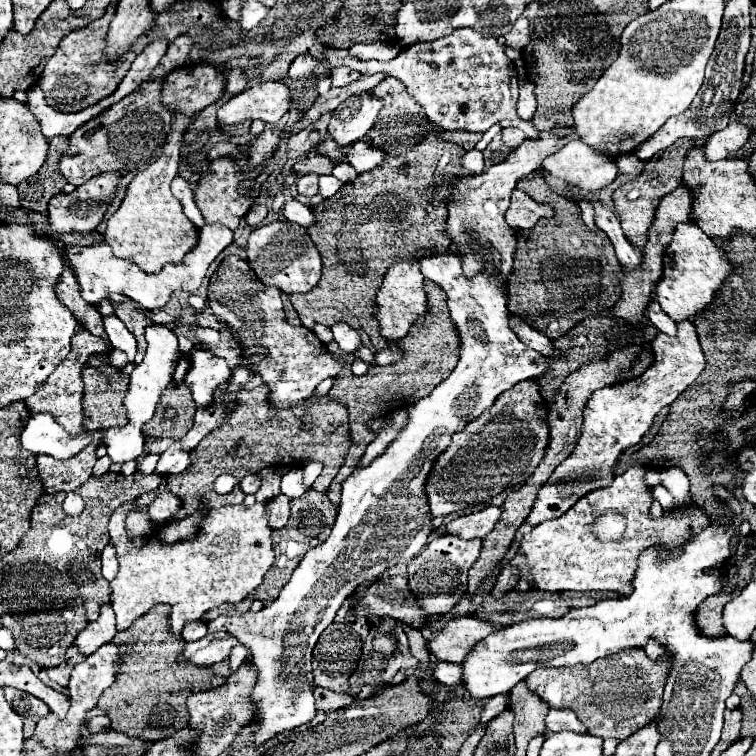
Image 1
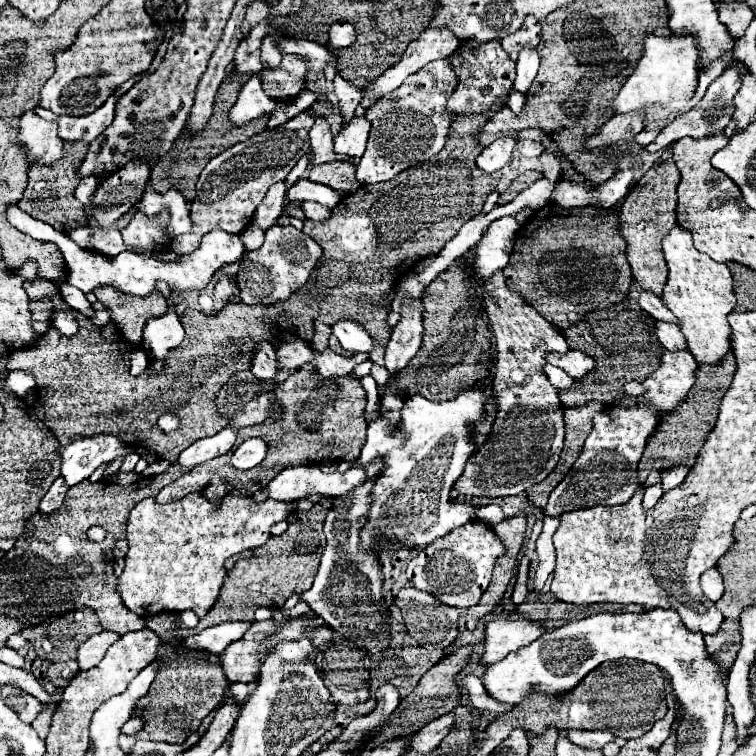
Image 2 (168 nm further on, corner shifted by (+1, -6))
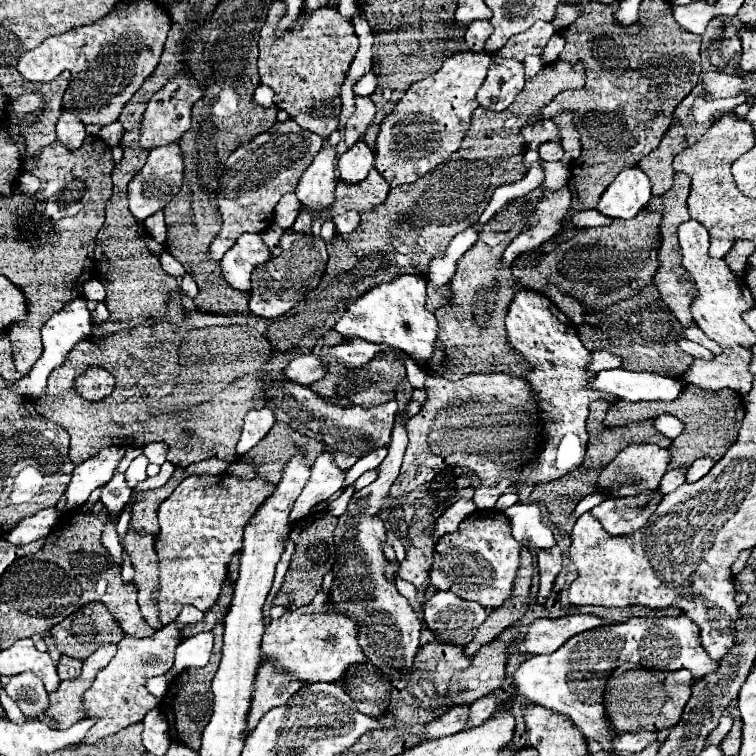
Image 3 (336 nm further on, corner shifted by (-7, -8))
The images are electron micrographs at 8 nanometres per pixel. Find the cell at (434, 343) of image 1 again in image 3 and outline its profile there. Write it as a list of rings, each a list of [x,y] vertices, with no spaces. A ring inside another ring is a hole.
[[[516,198],[508,202],[506,208],[496,212],[480,230],[478,242],[468,250],[460,260],[456,274],[450,282],[454,292],[452,304],[434,312],[440,328],[436,338],[434,358],[428,362],[426,370],[430,374],[444,374],[448,380],[460,380],[472,372],[490,374],[518,374],[530,370],[530,364],[508,346],[504,318],[508,306],[514,298],[514,290],[522,290],[524,286],[514,278],[510,266],[502,264],[502,254],[506,246],[516,238],[518,232],[526,226],[526,220],[534,212],[534,206],[528,206],[528,198]]]

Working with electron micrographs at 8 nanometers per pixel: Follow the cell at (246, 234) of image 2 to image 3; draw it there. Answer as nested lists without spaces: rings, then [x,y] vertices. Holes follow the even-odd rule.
[[[272,224],[272,226],[262,234],[264,242],[266,242],[266,244],[268,244],[268,248],[272,250],[272,256],[278,256],[278,254],[280,254],[280,236],[282,236],[284,232],[286,232],[284,228],[280,228],[280,226]]]

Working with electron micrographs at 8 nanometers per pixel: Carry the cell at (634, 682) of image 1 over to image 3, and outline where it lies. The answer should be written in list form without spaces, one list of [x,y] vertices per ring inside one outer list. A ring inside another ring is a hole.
[[[628,670],[622,676],[616,676],[616,672],[610,676],[610,690],[604,692],[604,704],[608,706],[608,714],[612,720],[612,728],[616,732],[662,732],[674,728],[684,712],[684,706],[692,694],[694,678],[688,670],[676,670],[676,672],[660,672],[660,670]]]

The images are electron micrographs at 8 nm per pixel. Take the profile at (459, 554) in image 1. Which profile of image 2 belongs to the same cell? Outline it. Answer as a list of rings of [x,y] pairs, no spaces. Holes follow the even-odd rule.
[[[470,520],[468,524],[454,528],[440,540],[432,542],[428,548],[420,550],[408,562],[406,576],[414,584],[414,588],[430,592],[438,602],[452,608],[470,608],[478,604],[484,588],[488,588],[494,562],[500,554],[504,554],[504,546],[500,544],[492,528],[478,520]]]

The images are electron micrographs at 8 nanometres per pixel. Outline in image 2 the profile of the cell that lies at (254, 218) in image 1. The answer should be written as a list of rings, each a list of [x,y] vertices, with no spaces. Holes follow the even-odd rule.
[[[285,182],[273,184],[270,186],[270,190],[266,192],[264,200],[260,202],[260,206],[256,208],[256,214],[254,214],[254,224],[258,224],[262,230],[266,230],[268,226],[276,224],[276,220],[282,216],[284,192],[286,192]]]

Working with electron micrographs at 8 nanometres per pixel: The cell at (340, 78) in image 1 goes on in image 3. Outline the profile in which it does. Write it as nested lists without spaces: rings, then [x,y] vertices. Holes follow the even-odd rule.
[[[370,96],[356,98],[356,112],[344,128],[344,142],[348,148],[352,148],[358,140],[364,140],[364,134],[366,134],[368,126],[372,124],[374,114],[376,114],[376,106],[370,100]]]

